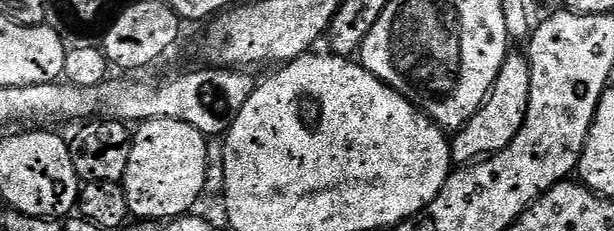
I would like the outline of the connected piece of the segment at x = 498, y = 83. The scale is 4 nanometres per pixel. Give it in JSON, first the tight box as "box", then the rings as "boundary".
{"box":[451,52,532,166],"boundary":[[[509,52],[508,58],[502,63],[502,71],[498,71],[498,79],[494,79],[494,87],[484,100],[484,106],[465,125],[455,130],[451,138],[452,161],[457,166],[470,165],[491,157],[493,153],[501,153],[511,143],[526,119],[531,86],[532,72],[527,56],[523,52]]]}

